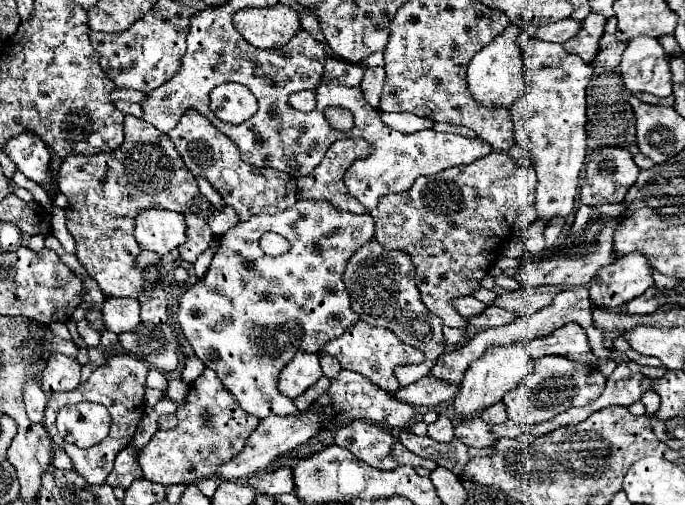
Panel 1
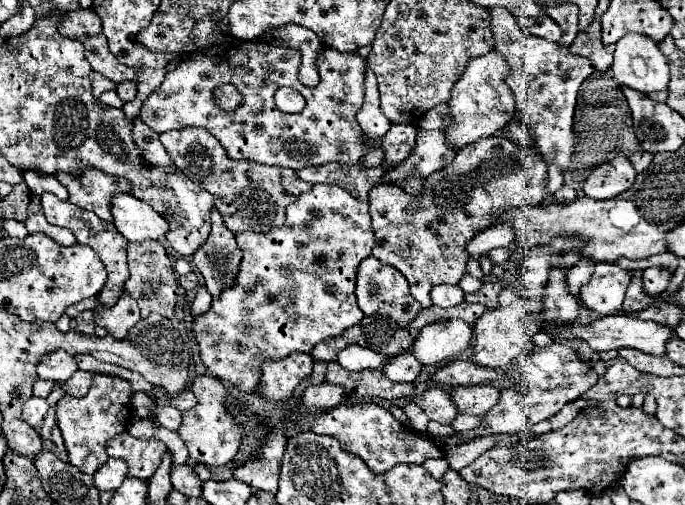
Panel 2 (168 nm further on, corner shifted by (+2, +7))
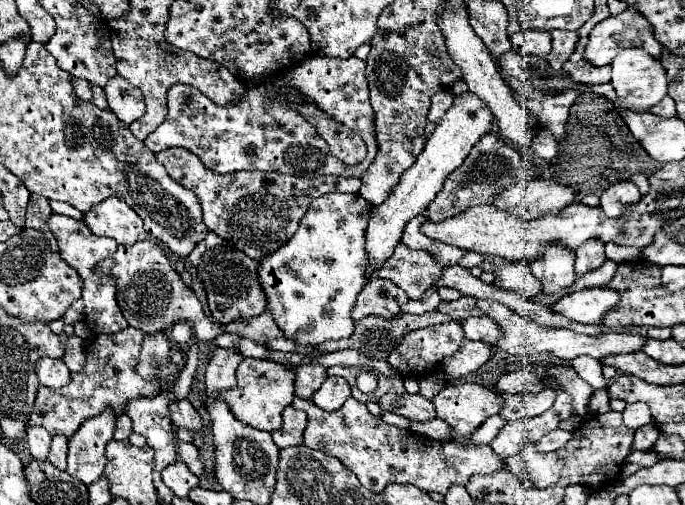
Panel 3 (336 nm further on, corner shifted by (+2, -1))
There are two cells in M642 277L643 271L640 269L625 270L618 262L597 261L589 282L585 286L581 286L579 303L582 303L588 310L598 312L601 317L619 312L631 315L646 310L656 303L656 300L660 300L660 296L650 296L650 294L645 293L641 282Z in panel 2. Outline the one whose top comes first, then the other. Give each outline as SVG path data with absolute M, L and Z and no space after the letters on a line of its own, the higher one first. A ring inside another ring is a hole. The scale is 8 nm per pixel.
M597 261L589 282L581 286L579 303L588 310L598 312L601 317L617 314L621 312L631 281L629 270L618 262Z
M640 269L629 270L632 281L628 285L624 301L622 303L621 312L625 315L635 314L637 312L648 309L656 300L660 300L660 296L650 296L645 293L644 286L641 282L643 271Z

